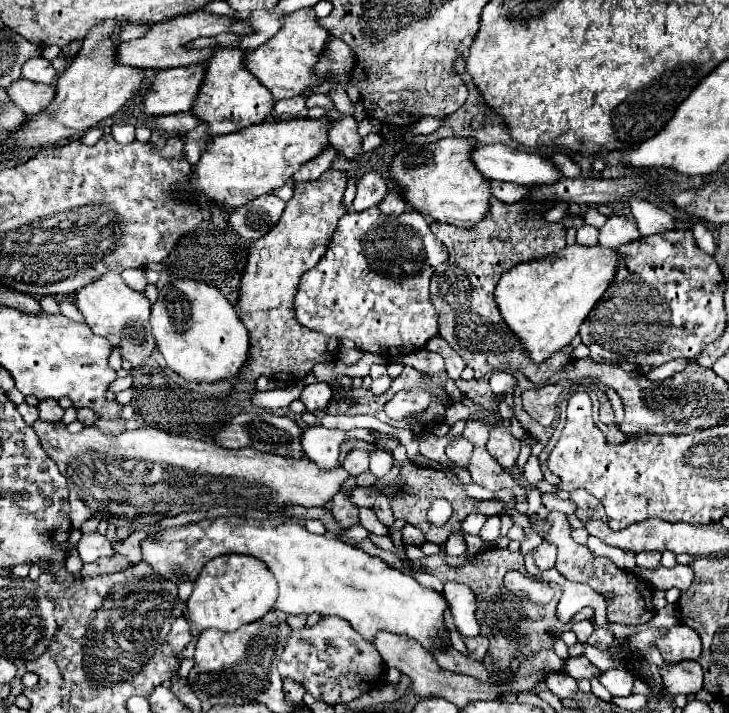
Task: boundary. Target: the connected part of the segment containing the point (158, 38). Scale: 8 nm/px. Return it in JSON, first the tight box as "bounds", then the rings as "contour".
{"bounds":[114,12,242,70],"contour":[[[194,12],[194,14],[178,16],[172,20],[152,24],[142,38],[118,44],[114,60],[118,64],[142,68],[142,70],[162,70],[162,68],[174,68],[174,66],[200,64],[206,60],[202,60],[202,56],[198,56],[198,52],[186,52],[186,44],[190,44],[192,40],[196,40],[200,36],[218,36],[222,32],[242,32],[242,22],[232,20],[228,16],[210,14],[210,12]]]}

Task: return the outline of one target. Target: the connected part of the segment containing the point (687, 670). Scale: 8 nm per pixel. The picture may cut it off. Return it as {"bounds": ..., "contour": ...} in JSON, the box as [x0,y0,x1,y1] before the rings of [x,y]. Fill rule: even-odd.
{"bounds":[660,660,704,696],"contour":[[[686,660],[686,662],[682,662],[674,668],[664,666],[660,672],[662,672],[662,678],[664,678],[666,690],[672,696],[678,696],[678,694],[690,696],[690,694],[698,694],[702,690],[704,672],[702,672],[700,664],[694,662],[694,660]]]}

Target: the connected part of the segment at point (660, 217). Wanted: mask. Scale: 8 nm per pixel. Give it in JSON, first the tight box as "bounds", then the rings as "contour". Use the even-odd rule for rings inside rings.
{"bounds":[626,198,674,236],"contour":[[[630,198],[626,204],[632,216],[636,218],[638,232],[642,236],[650,236],[650,234],[658,234],[658,232],[674,228],[674,218],[666,210],[658,208],[656,204],[648,200],[640,200],[640,198]]]}

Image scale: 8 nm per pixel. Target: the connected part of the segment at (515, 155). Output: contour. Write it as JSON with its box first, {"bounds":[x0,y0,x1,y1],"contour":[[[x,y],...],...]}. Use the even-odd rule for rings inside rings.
{"bounds":[472,144,560,186],"contour":[[[476,144],[472,150],[472,162],[488,180],[514,182],[522,186],[554,184],[560,176],[546,158],[530,152],[518,152],[506,144]]]}

